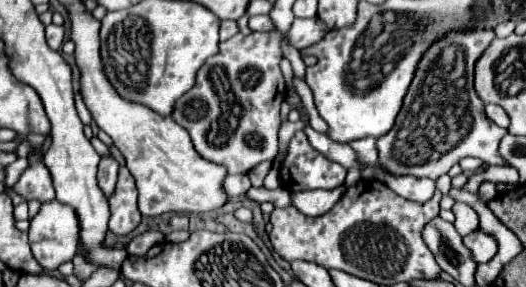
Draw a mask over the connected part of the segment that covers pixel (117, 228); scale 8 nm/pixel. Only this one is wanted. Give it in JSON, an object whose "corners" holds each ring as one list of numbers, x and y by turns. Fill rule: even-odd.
{"corners":[[119,169,119,181,113,197,109,199,111,219,109,229,117,235,129,235,139,225,137,187,133,175,127,169]]}

